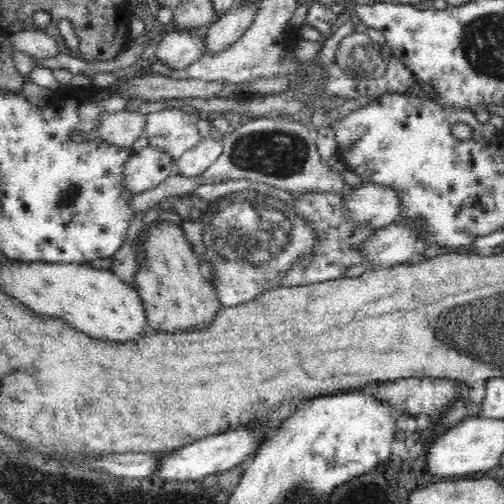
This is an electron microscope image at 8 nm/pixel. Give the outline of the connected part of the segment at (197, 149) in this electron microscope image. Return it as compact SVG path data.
M217 134L206 136L196 146L183 152L176 159L178 173L185 177L193 177L206 172L206 169L222 154L222 140Z

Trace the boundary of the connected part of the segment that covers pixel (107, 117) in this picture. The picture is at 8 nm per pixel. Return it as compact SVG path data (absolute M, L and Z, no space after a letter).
M139 111L104 113L90 134L118 149L132 147L132 144L144 135L146 117L146 114L140 114Z

